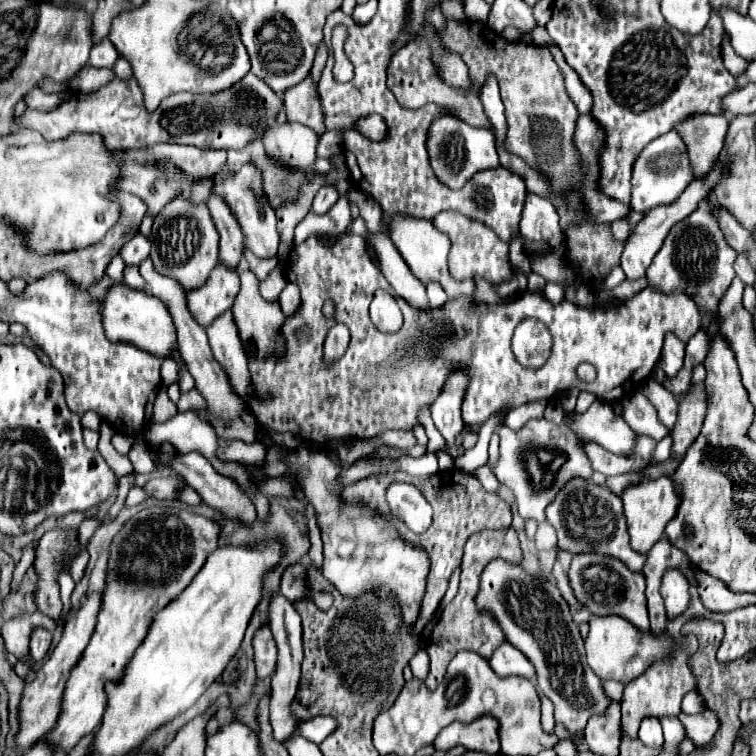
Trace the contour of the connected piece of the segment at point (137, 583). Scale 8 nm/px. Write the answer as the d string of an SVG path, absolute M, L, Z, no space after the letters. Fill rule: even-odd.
M175 506L147 508L125 526L119 550L113 552L111 558L107 590L97 616L95 634L83 652L83 658L71 670L63 696L63 712L57 726L47 734L47 740L55 746L55 750L61 748L69 752L81 736L99 728L107 704L105 684L123 678L125 666L135 654L135 648L147 636L153 616L191 584L207 556L217 548L219 532L221 526L215 520ZM135 556L143 568L135 568Z

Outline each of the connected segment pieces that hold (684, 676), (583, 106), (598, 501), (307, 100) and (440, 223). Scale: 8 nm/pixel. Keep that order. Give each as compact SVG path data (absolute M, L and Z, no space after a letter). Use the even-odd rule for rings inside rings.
M675 650L673 654L669 654L667 658L661 658L657 662L653 662L639 678L631 680L625 686L625 694L623 694L623 702L621 702L621 732L637 738L637 730L639 730L639 722L647 716L653 714L657 718L661 716L675 716L681 712L681 700L689 690L695 690L695 678L687 666L689 654L686 651Z
M551 48L551 54L555 56L555 62L559 64L559 68L561 68L563 76L565 76L565 86L567 86L567 92L569 92L571 100L575 102L579 116L589 116L587 112L591 110L591 92L583 86L583 82L579 80L577 72L569 70L569 64L565 64L563 52L561 52L559 48Z
M571 478L559 490L559 496L555 496L555 500L547 506L545 512L547 512L547 522L557 530L561 550L569 550L573 554L599 552L615 556L623 560L623 564L627 564L627 568L631 568L633 572L641 572L647 556L637 554L629 546L623 502L607 486L597 486L585 478Z
M307 76L297 86L285 90L283 108L287 112L287 122L297 122L309 126L321 136L327 128L323 128L323 106L319 104L317 84L311 76Z
M441 212L435 220L433 220L435 228L439 228L439 232L447 234L453 242L451 246L451 254L449 254L449 268L451 268L451 276L457 280L465 280L465 278L473 278L473 276L483 276L489 282L503 282L513 274L511 262L509 262L509 246L505 242L501 242L495 232L491 232L491 228L483 228L481 222L473 222L471 218L459 214L459 212Z

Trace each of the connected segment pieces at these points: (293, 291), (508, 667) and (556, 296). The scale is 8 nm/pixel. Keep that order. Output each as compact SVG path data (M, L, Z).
M287 284L279 296L279 306L285 316L293 316L295 310L299 310L299 286L297 284Z
M503 642L493 652L493 656L489 658L489 664L497 672L499 678L507 678L507 676L533 678L535 676L533 664L517 648L513 648L509 642Z
M547 282L547 288L543 288L543 296L551 302L561 302L563 300L563 292L561 286L555 282Z

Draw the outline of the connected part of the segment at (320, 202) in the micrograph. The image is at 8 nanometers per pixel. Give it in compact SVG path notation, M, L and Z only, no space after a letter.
M327 184L327 186L319 188L319 192L317 192L317 196L315 196L315 200L313 200L313 212L325 214L325 212L329 212L329 208L331 208L337 200L339 200L337 188L331 186L331 184Z

